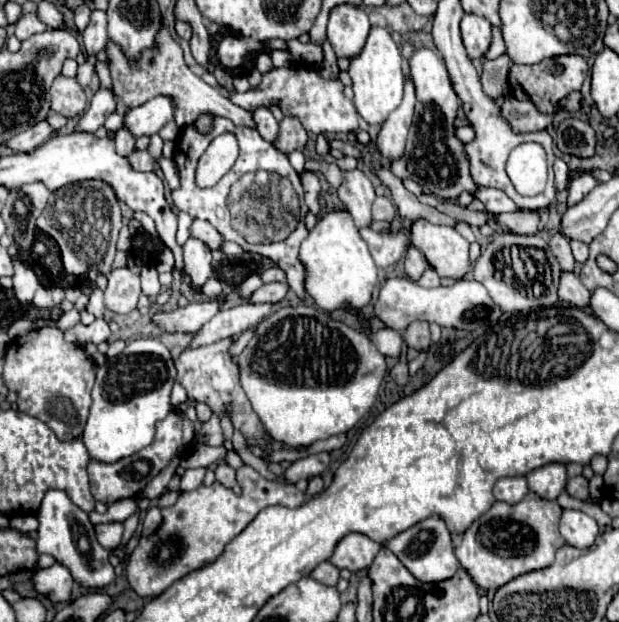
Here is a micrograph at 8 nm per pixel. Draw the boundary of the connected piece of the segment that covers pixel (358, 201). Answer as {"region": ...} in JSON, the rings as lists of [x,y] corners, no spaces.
{"region":[[[355,169],[355,171],[343,173],[343,183],[337,191],[339,191],[341,203],[349,209],[355,225],[361,229],[367,229],[373,221],[371,205],[377,197],[373,183],[365,177],[363,171]]]}

